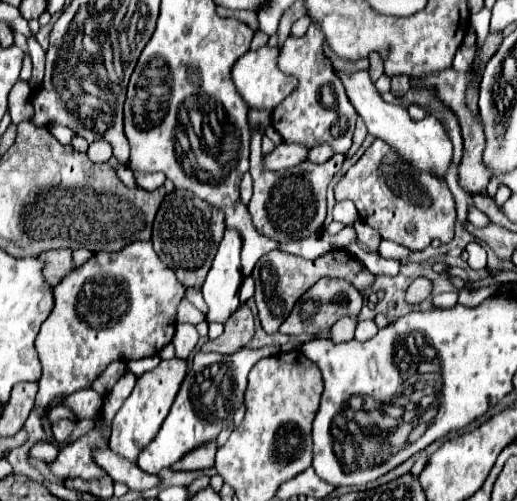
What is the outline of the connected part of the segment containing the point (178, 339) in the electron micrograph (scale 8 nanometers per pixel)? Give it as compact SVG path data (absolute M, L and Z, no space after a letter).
M178 324L176 334L172 338L172 344L176 348L176 356L188 358L190 350L196 346L196 340L198 340L198 332L192 324Z

